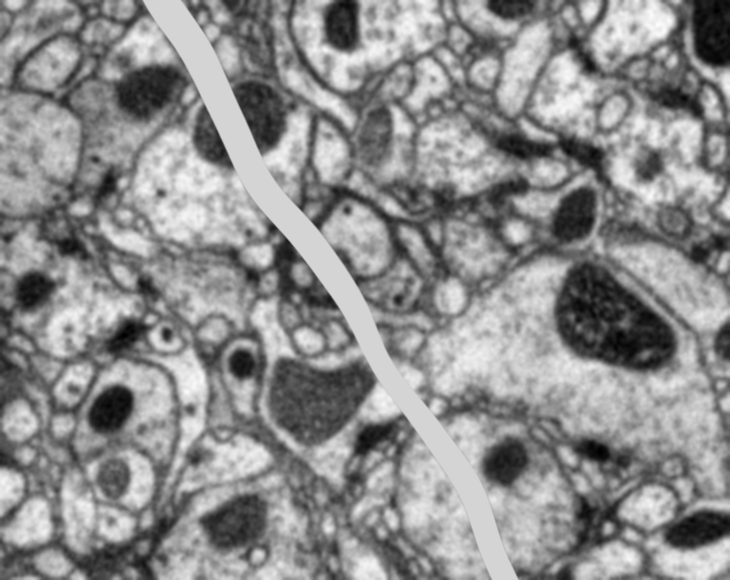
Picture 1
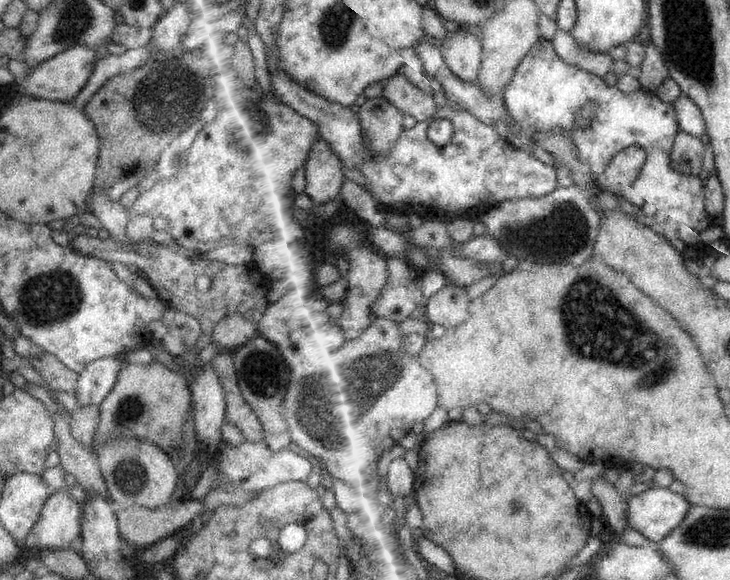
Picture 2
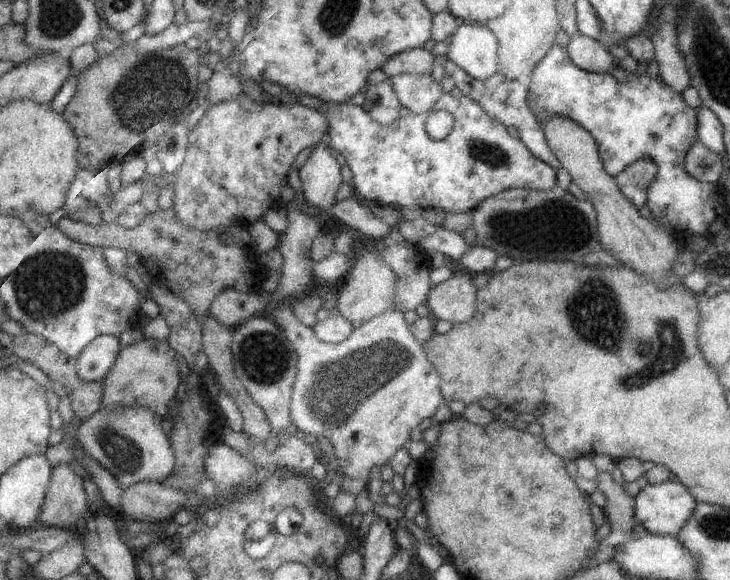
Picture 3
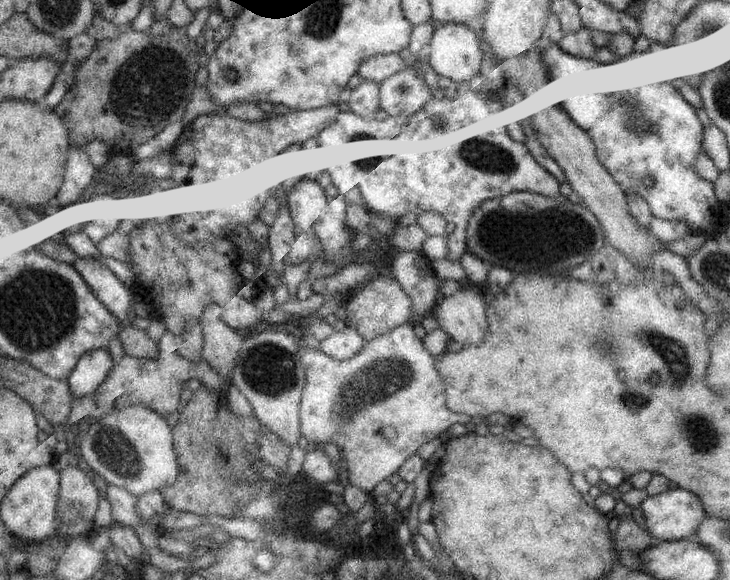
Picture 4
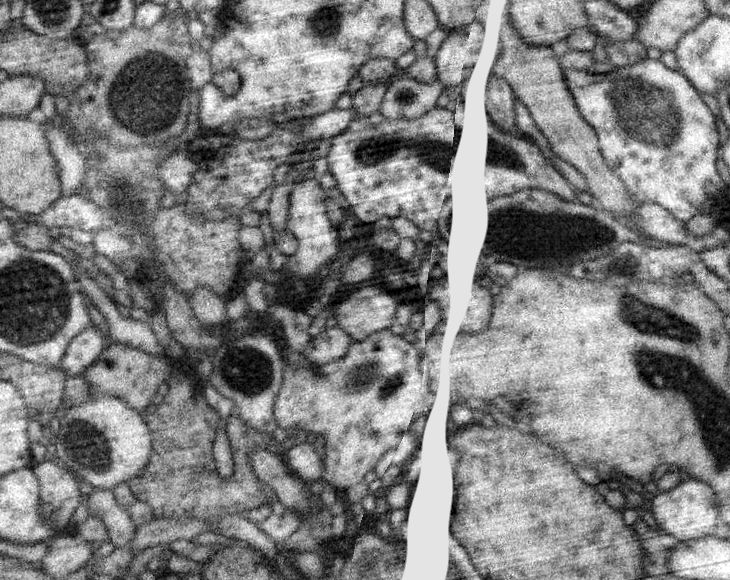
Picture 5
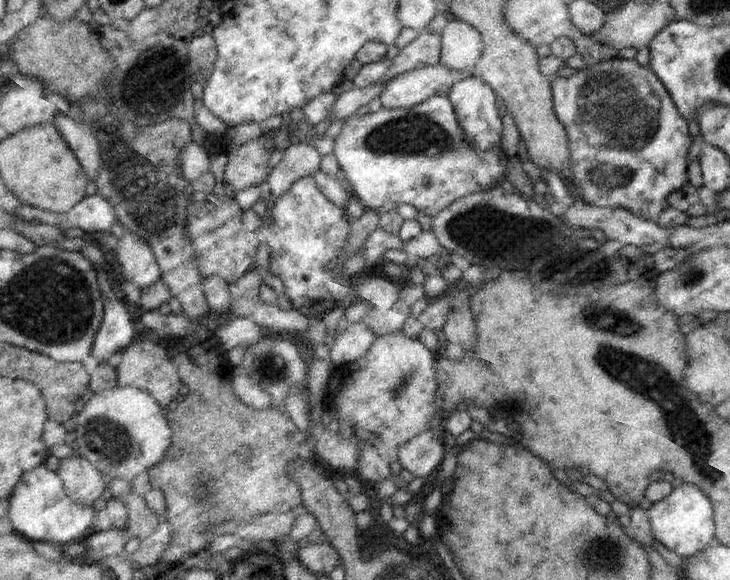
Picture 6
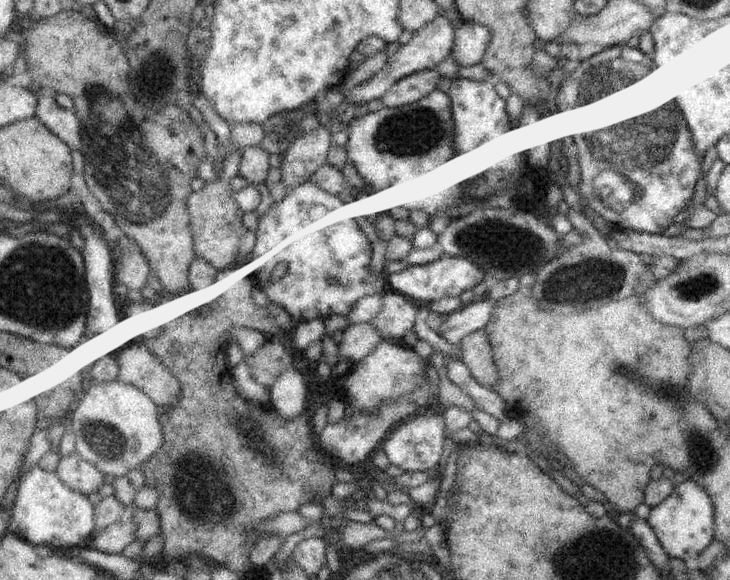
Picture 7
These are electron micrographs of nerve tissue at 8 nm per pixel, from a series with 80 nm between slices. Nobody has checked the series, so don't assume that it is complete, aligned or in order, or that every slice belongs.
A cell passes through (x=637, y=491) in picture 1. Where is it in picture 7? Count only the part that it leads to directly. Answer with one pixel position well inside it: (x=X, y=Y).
(x=682, y=522)

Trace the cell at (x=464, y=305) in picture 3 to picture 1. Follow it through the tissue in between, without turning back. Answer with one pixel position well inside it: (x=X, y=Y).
(x=450, y=296)

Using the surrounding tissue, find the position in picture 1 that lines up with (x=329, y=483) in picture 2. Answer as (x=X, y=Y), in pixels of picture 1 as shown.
(x=309, y=478)

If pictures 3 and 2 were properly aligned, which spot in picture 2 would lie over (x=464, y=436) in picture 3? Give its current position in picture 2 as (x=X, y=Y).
(x=464, y=444)

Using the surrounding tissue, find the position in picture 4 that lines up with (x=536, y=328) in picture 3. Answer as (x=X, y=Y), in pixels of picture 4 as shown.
(x=543, y=349)

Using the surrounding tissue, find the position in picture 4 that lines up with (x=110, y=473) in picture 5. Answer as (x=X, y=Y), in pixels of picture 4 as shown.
(x=135, y=472)

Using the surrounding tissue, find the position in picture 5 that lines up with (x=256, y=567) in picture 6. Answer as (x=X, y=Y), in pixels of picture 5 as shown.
(x=235, y=569)

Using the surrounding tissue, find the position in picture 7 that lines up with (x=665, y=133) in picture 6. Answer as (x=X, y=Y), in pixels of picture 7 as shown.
(x=678, y=149)

